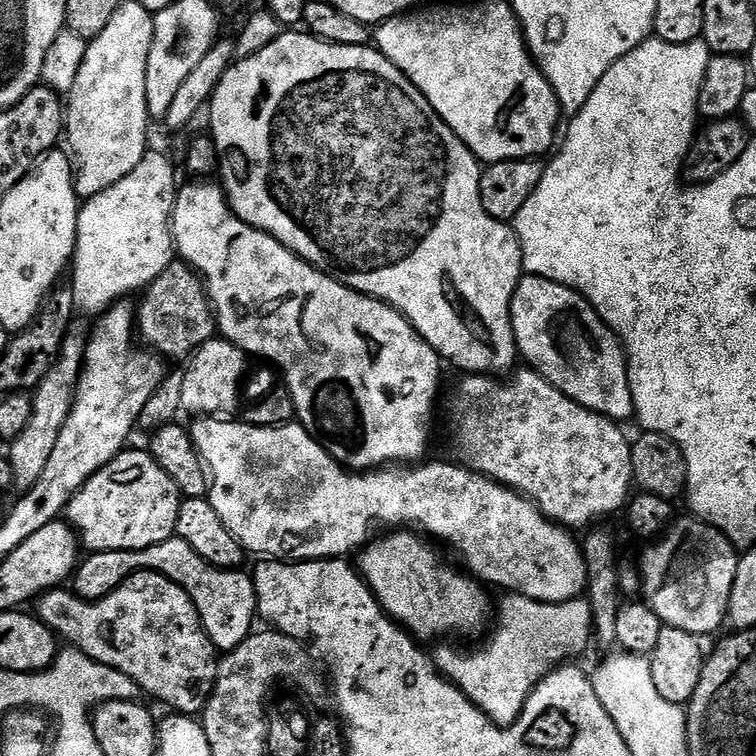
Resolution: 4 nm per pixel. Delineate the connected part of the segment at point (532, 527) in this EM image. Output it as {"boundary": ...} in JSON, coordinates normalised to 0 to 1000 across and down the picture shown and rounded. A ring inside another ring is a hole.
{"boundary":[[[265,553],[258,557],[259,562],[253,562],[254,583],[259,591],[259,598],[270,610],[270,618],[275,626],[278,636],[275,643],[274,661],[280,665],[283,675],[288,675],[288,685],[299,690],[299,701],[315,712],[315,717],[323,725],[324,731],[340,730],[344,738],[376,738],[382,730],[385,739],[392,743],[406,743],[409,741],[437,741],[440,738],[460,738],[475,731],[499,708],[497,698],[503,701],[549,701],[556,706],[565,706],[573,716],[583,721],[594,720],[601,729],[608,730],[607,745],[628,766],[642,774],[652,772],[656,778],[672,778],[673,784],[687,784],[689,788],[710,794],[718,799],[751,799],[761,788],[771,790],[778,776],[778,761],[772,747],[772,733],[765,714],[761,714],[758,705],[753,700],[726,688],[725,684],[714,679],[713,672],[698,660],[697,656],[688,655],[681,646],[672,646],[668,640],[660,640],[657,635],[649,635],[647,630],[638,630],[634,624],[620,622],[607,612],[598,614],[566,614],[556,611],[549,616],[508,616],[501,622],[462,622],[455,615],[448,614],[437,599],[430,595],[423,583],[402,567],[402,562],[396,558],[382,558],[368,561],[364,566],[341,566],[336,561],[325,561],[312,553]]]}

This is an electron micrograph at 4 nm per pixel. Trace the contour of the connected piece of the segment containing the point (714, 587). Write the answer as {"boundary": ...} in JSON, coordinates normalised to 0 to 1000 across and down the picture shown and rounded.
{"boundary":[[[919,685],[909,687],[896,687],[872,713],[858,718],[858,725],[844,737],[851,767],[849,788],[868,808],[874,825],[935,844],[940,836],[951,833],[952,824],[956,827],[963,813],[976,730],[970,721],[951,717],[931,735],[931,714],[951,716],[954,706],[938,693]]]}

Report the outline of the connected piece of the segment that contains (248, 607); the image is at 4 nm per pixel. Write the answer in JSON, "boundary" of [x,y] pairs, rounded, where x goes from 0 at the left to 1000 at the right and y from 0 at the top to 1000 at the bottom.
{"boundary":[[[237,712],[189,725],[187,730],[123,730],[112,734],[94,763],[93,778],[107,795],[126,796],[157,778],[168,762],[188,755],[213,757],[241,775],[246,786],[251,786],[272,839],[292,864],[308,862],[323,845],[333,840],[333,824],[341,820],[337,766],[329,758],[327,762],[323,754],[284,751]]]}

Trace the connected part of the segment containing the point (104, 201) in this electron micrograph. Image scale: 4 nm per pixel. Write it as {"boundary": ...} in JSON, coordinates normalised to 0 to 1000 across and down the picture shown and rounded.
{"boundary":[[[197,198],[161,241],[106,270],[93,380],[107,419],[131,419],[173,386],[194,382],[230,348],[228,279],[234,253],[231,220],[214,202]]]}

